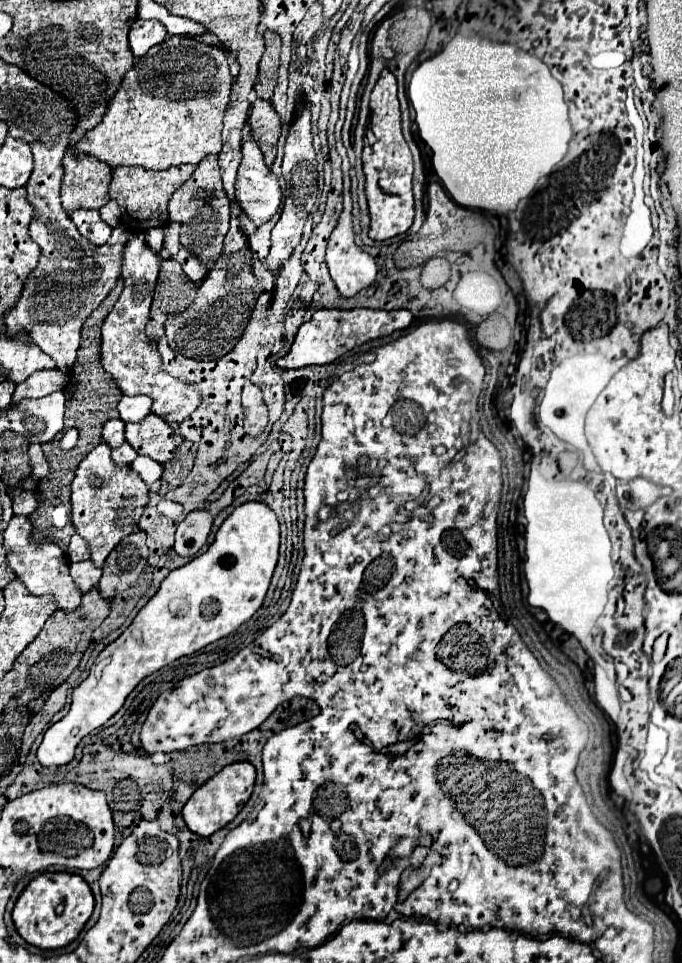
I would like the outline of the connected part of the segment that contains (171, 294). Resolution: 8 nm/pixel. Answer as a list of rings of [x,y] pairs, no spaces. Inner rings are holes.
[[[162,260],[154,302],[150,310],[150,322],[146,332],[152,340],[164,336],[164,322],[172,314],[184,312],[196,298],[196,284],[184,274],[176,260]]]

